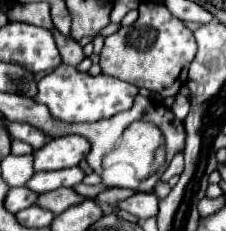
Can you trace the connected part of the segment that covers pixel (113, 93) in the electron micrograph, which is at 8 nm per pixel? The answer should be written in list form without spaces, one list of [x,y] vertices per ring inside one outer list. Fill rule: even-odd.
[[[60,64],[54,72],[46,74],[38,82],[38,94],[34,100],[46,104],[54,118],[66,120],[66,122],[96,122],[104,118],[112,118],[118,112],[130,110],[134,104],[134,98],[138,96],[138,88],[134,84],[128,84],[124,80],[98,74],[90,76],[88,72],[78,72],[74,66]]]

